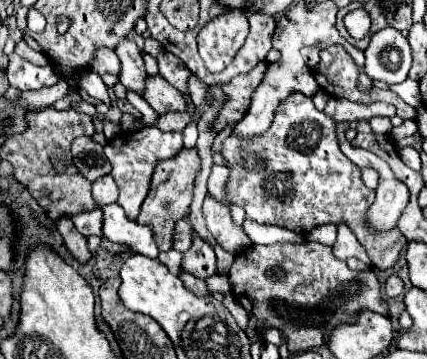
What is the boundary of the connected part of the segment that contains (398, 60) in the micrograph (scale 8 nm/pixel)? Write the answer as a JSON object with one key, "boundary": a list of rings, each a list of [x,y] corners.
{"boundary":[[[385,27],[375,35],[371,35],[371,43],[365,49],[365,73],[371,79],[385,81],[385,83],[401,83],[407,79],[409,69],[411,69],[411,47],[401,31]]]}

